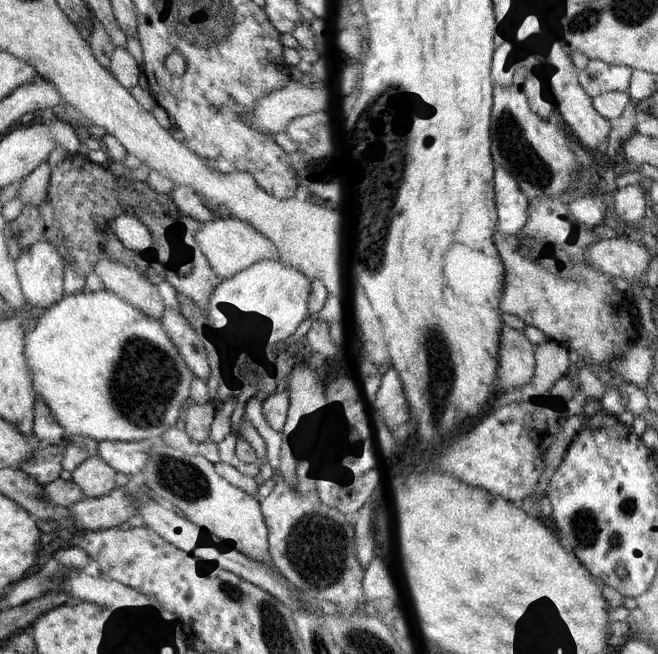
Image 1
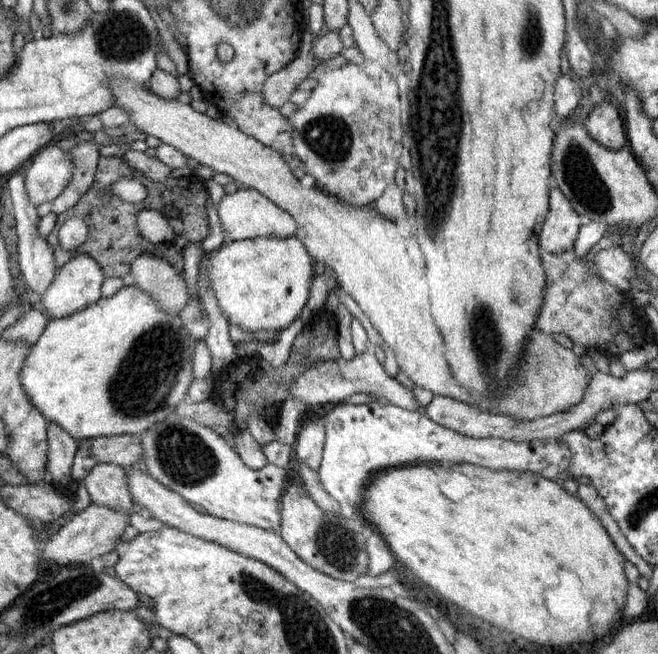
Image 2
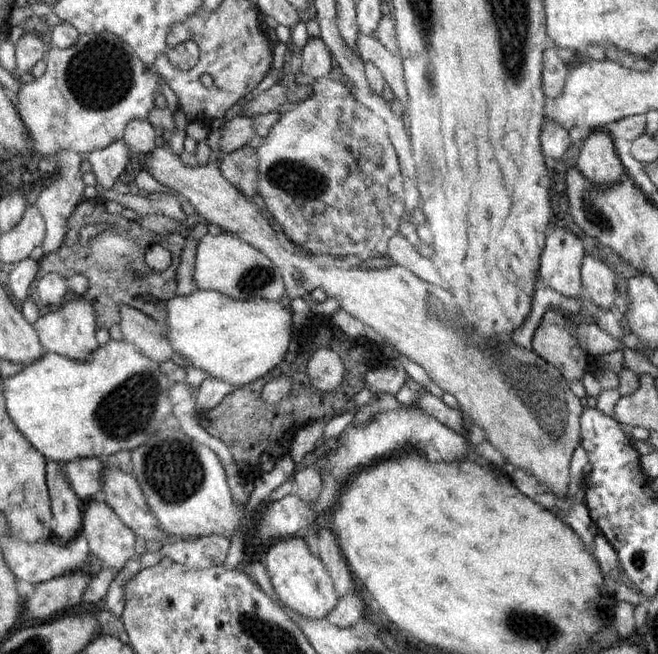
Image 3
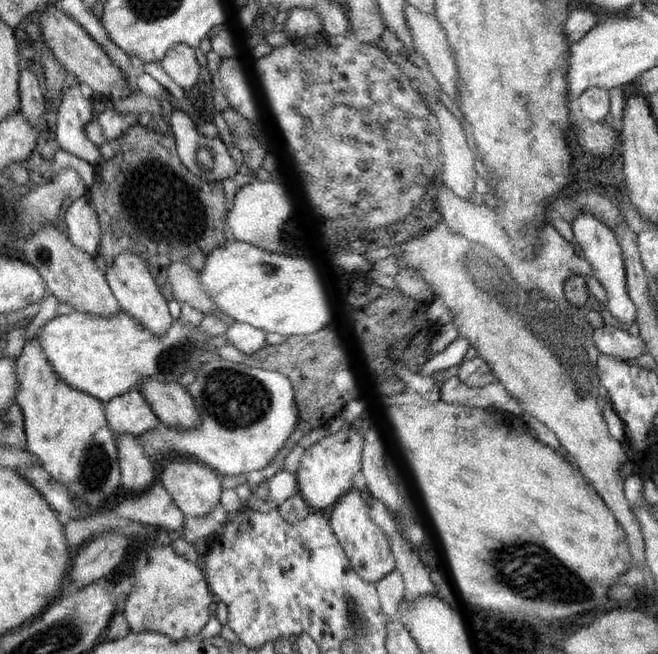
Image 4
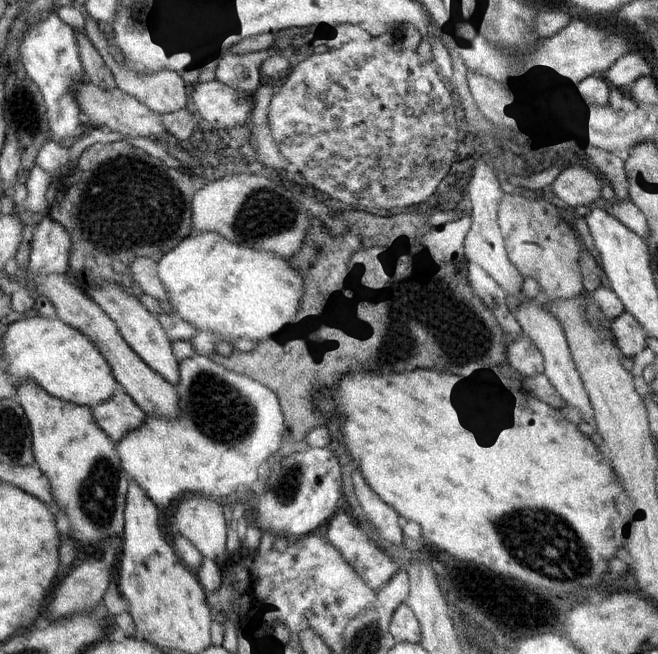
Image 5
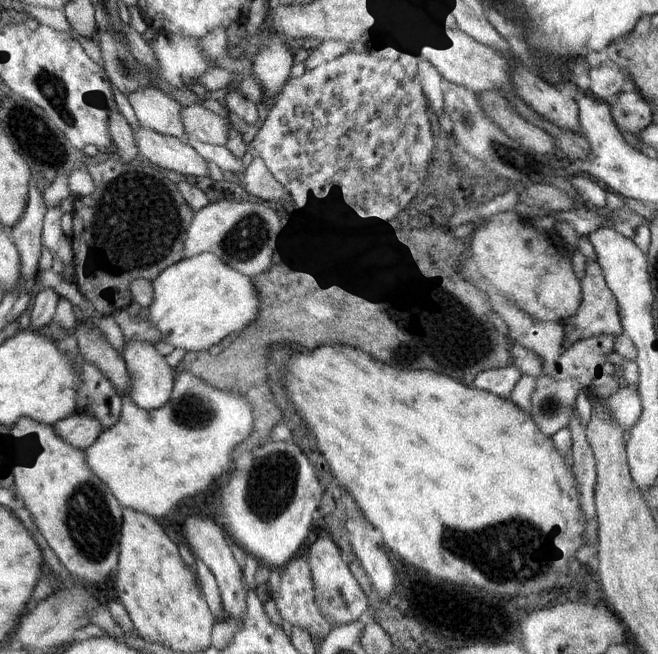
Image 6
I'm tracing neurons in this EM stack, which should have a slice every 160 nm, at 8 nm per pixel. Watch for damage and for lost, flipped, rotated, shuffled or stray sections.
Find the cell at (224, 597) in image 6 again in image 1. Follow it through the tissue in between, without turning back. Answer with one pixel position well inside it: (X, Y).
(95, 478)

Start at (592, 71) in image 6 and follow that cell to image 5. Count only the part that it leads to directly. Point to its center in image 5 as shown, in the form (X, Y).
(627, 69)

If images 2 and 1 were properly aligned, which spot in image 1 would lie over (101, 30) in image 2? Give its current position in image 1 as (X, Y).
(57, 11)

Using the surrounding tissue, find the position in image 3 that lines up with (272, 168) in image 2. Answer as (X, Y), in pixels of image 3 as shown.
(258, 212)

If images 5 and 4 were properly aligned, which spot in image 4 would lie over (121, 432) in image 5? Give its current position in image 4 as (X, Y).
(111, 419)

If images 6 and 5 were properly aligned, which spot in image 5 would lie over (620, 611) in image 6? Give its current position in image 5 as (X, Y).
(633, 599)

